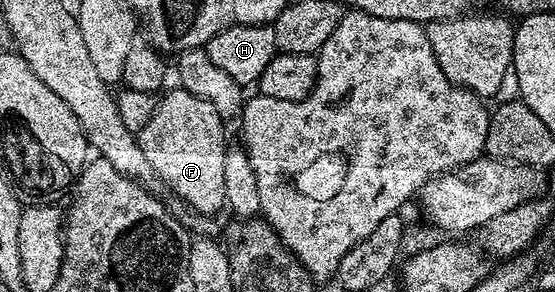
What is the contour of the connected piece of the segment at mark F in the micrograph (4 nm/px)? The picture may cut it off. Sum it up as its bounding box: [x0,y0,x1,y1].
[136,87,228,213]

